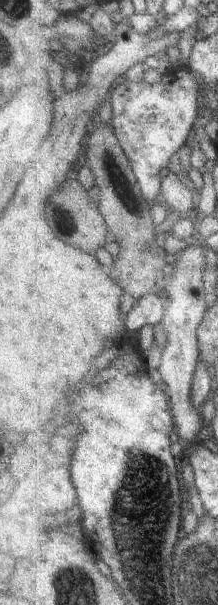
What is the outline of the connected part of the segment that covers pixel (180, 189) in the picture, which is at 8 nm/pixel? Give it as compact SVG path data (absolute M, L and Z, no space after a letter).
M172 158L170 166L168 165L169 173L162 179L163 204L171 208L173 211L190 212L196 209L194 202L194 194L185 184L180 181L179 175L172 170L172 166L179 162L179 158Z

